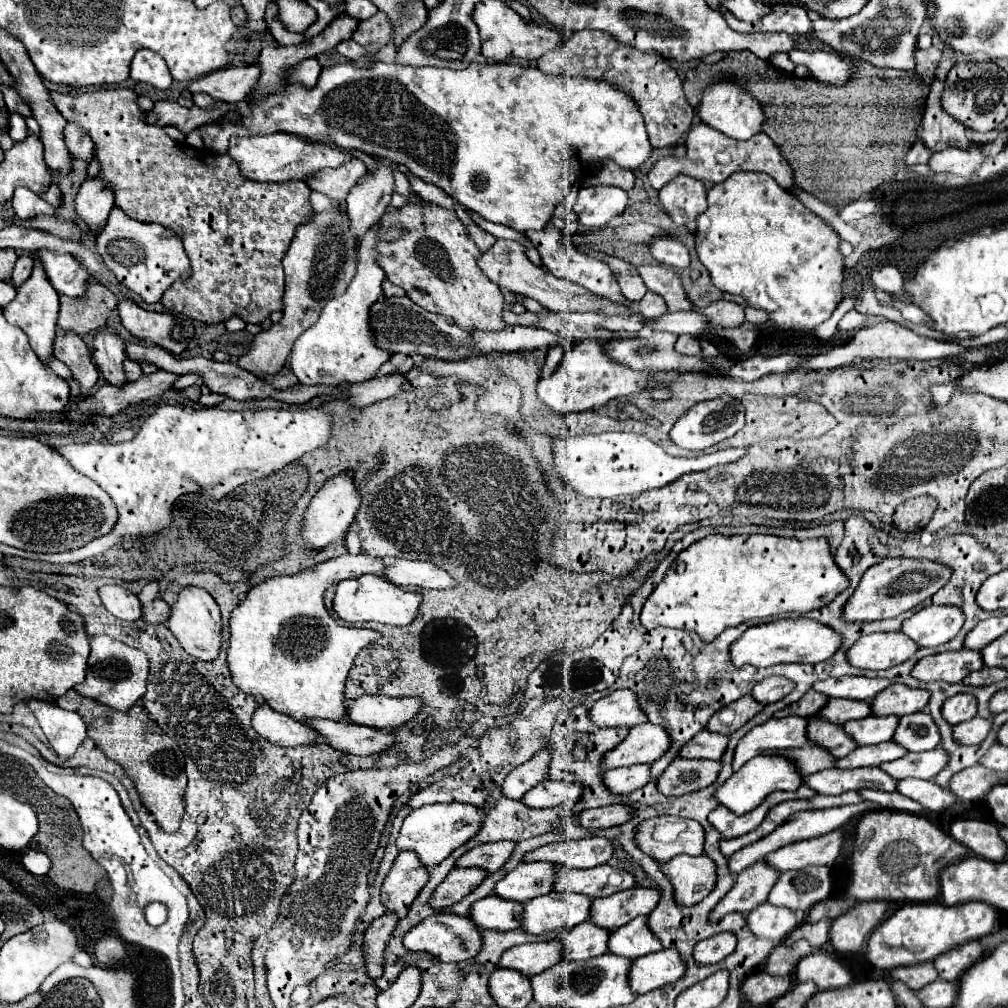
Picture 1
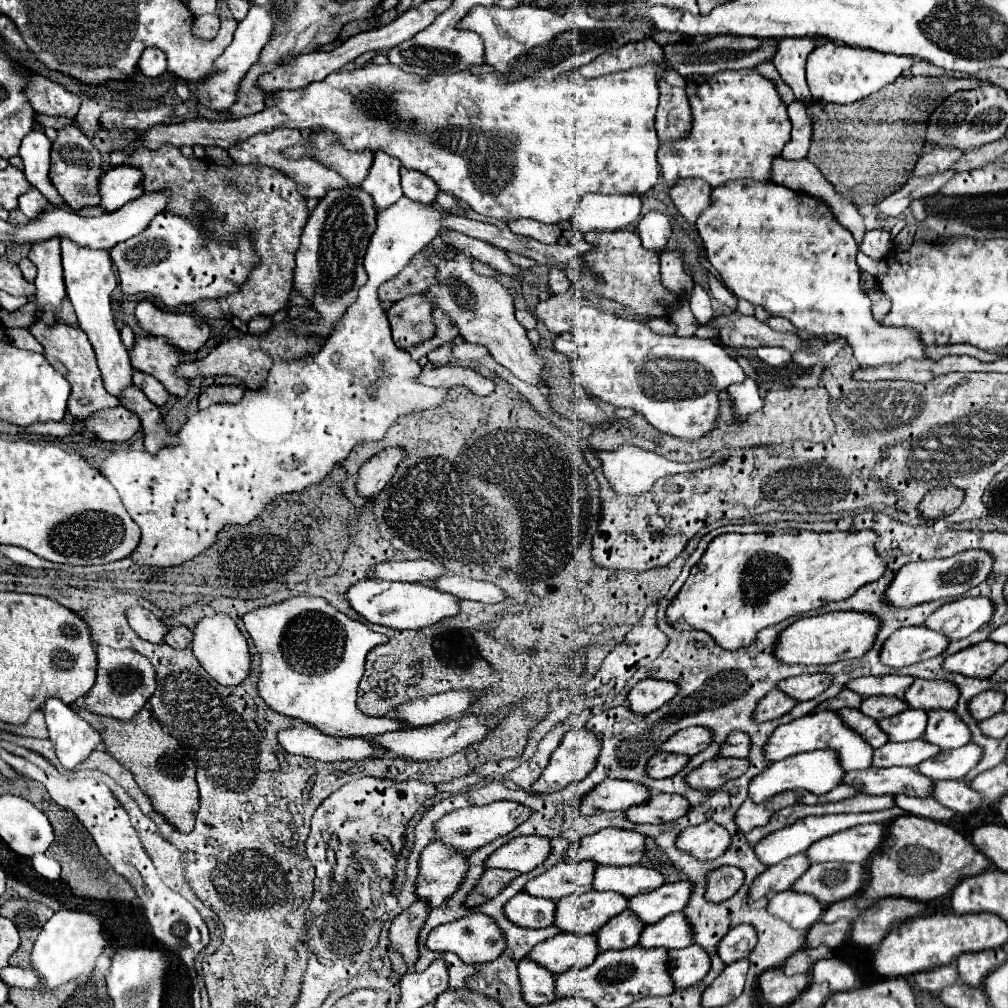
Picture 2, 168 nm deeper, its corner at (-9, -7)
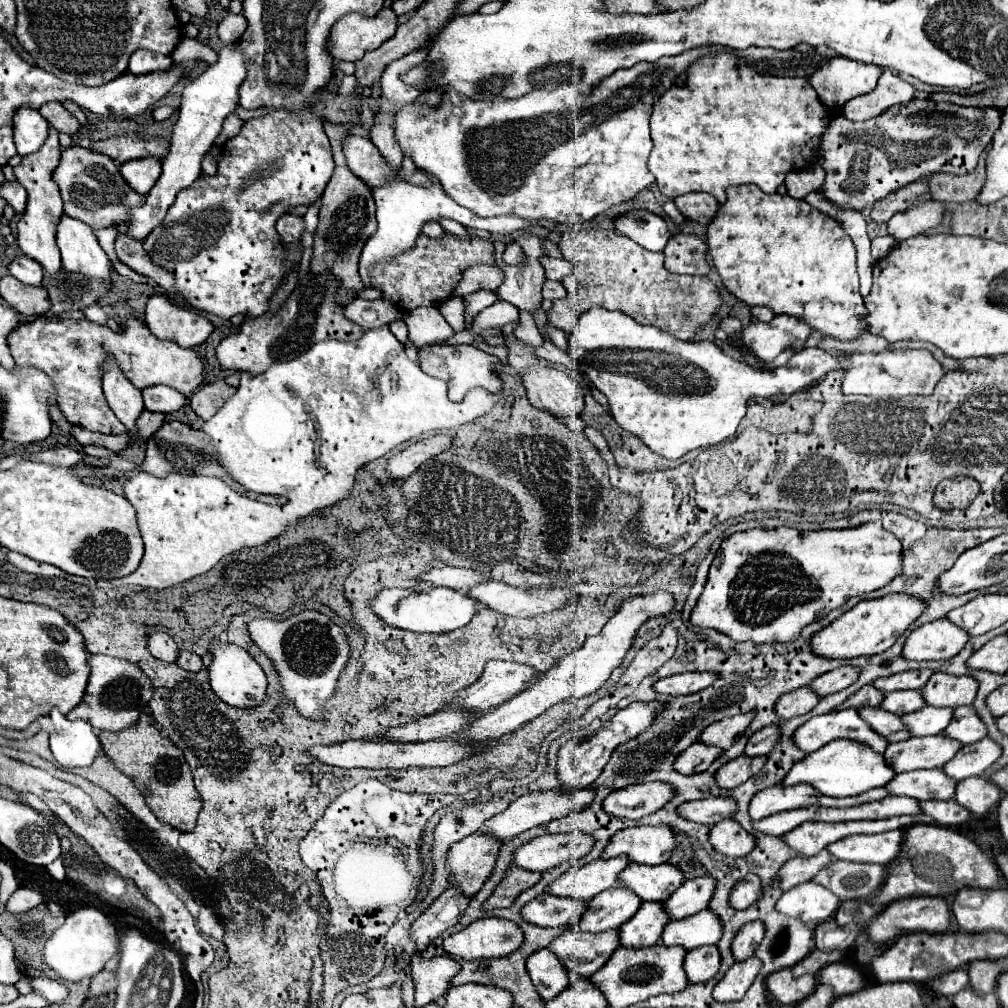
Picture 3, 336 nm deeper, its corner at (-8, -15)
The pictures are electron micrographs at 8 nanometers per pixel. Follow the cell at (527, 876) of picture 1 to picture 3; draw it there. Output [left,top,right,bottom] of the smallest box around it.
[548,856,630,900]

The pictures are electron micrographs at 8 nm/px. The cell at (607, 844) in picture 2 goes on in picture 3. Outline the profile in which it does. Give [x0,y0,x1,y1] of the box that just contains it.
[602,826,676,864]

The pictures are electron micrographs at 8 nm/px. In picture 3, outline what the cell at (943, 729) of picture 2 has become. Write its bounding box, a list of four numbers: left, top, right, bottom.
[944,704,988,744]

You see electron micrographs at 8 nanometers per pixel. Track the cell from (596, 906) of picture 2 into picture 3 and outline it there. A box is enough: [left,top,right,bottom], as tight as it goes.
[580,886,642,932]

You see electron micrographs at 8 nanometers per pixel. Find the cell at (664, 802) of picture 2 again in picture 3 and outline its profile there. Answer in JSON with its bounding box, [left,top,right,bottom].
[680,796,736,826]

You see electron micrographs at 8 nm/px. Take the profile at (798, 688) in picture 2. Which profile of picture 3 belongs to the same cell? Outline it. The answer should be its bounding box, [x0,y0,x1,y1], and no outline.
[808,666,860,696]

